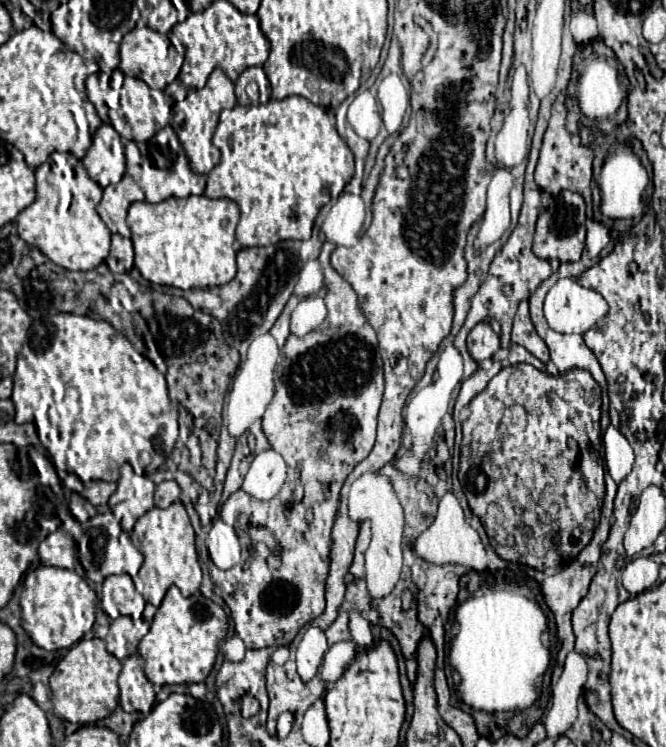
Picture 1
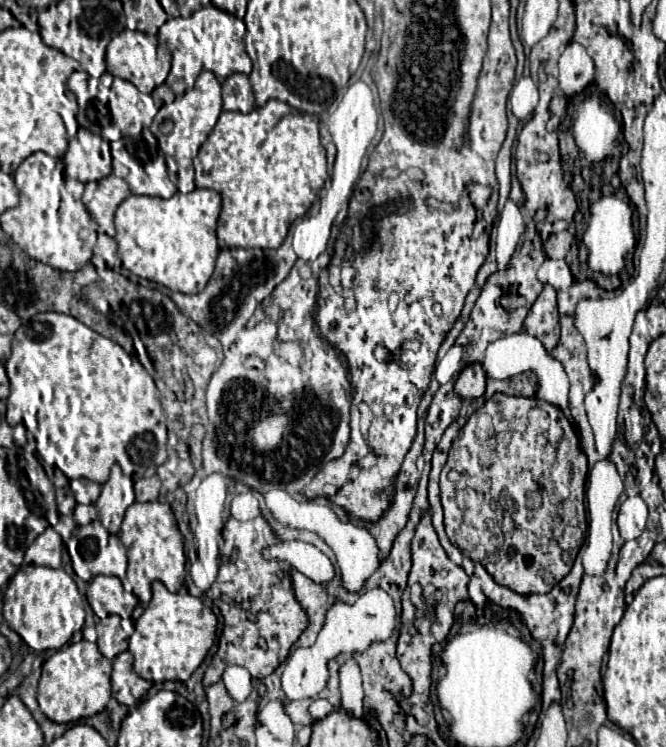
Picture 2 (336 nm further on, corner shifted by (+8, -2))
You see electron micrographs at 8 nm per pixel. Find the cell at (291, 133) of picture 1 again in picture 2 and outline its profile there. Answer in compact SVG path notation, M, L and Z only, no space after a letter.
M271 99L265 107L257 107L251 113L223 111L195 159L195 185L219 191L225 201L217 221L217 237L225 241L227 247L277 249L287 237L291 223L305 215L317 199L327 177L325 147L319 141L319 117L301 113L277 99Z

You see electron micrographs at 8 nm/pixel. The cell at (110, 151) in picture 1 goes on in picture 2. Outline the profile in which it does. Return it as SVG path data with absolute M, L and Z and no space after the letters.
M81 127L69 141L63 163L69 177L81 183L99 181L112 172L110 145L100 135Z

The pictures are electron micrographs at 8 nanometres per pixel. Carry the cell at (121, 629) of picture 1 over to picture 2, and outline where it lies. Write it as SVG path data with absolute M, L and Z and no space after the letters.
M105 617L103 621L97 623L97 645L99 651L107 657L107 659L115 659L119 653L127 651L129 645L129 635L123 631L121 627L121 617Z

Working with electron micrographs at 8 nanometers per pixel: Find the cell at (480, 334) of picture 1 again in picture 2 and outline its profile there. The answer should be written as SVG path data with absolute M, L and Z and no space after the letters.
M469 363L467 367L463 367L463 371L455 381L455 393L463 399L481 397L485 393L485 381L487 381L487 373L483 371L481 363Z

